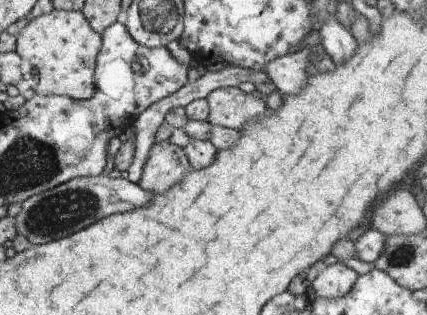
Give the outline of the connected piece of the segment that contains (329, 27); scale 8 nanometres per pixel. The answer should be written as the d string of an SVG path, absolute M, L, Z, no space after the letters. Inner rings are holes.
M335 17L326 19L319 29L322 49L336 65L345 64L358 49L358 43Z

